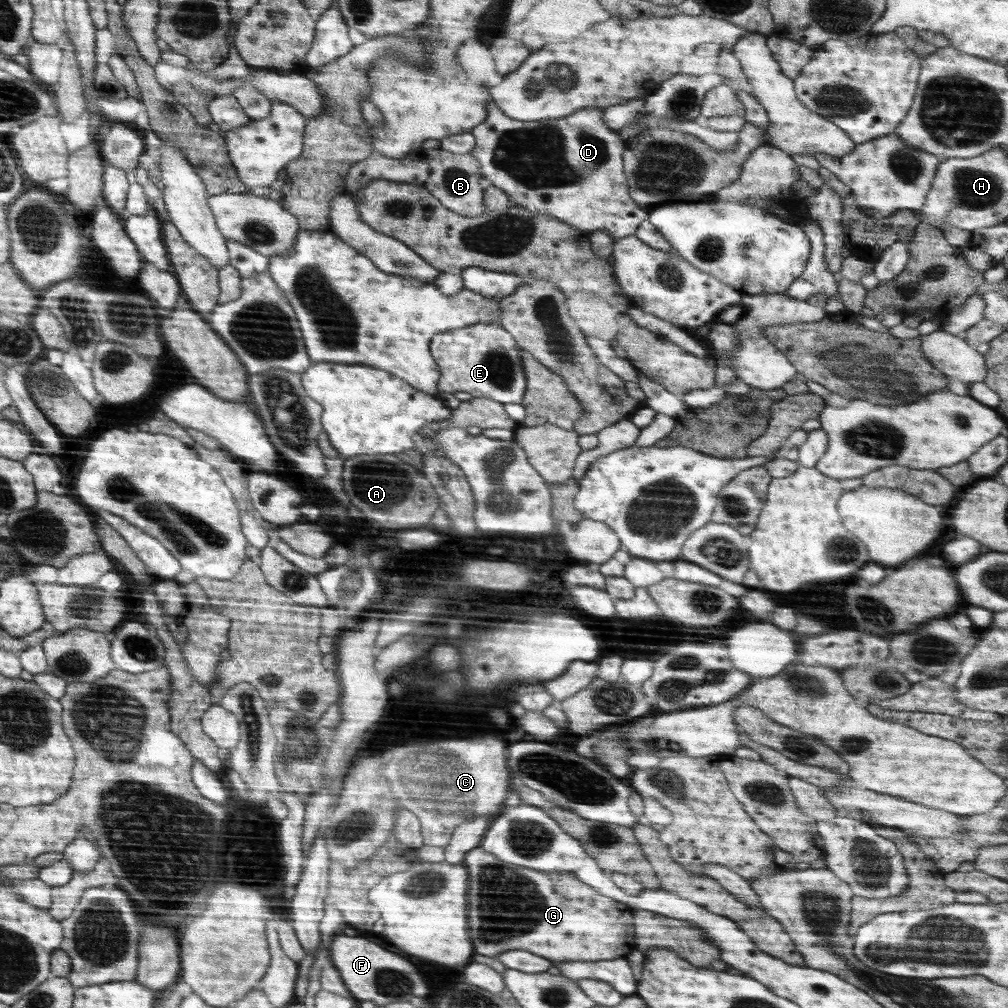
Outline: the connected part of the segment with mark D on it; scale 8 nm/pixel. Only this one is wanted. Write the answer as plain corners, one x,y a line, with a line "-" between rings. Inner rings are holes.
493,102
487,104
487,117
485,122
478,124
476,128
470,132
475,138
475,147
471,150
470,154
479,162
479,171
484,180
489,184
500,187
508,195
511,204
520,205
523,209
529,210
531,213
546,214
557,218
559,221
568,223
575,229
588,231
592,233
594,231
607,232
615,243
617,239
624,238
630,235
634,235
638,225
641,222
647,220
649,212
646,212
646,208
638,206
629,195
629,186
623,167
623,152
625,149
625,142
618,137
618,134
614,130
610,130
606,124
604,124
603,108
602,107
586,107
585,109
577,110
572,114
566,115
564,118
554,118
554,120
536,121
536,122
524,122
520,120
514,120
506,116

